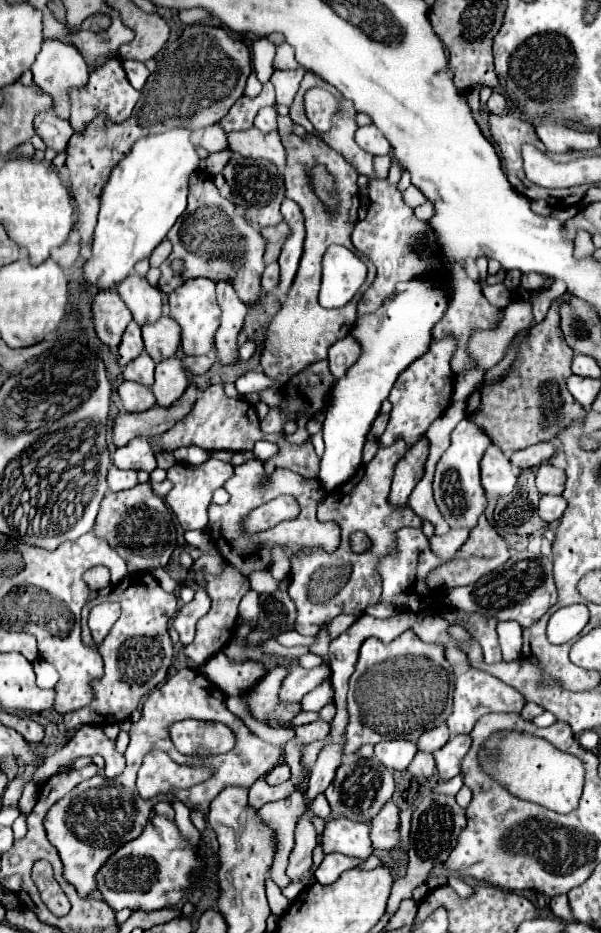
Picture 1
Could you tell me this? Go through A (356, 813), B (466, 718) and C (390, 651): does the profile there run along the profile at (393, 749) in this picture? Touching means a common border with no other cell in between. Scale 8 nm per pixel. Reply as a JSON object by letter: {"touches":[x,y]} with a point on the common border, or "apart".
{"A":{"touches":[383,764]},"B":"apart","C":{"touches":[395,739]}}

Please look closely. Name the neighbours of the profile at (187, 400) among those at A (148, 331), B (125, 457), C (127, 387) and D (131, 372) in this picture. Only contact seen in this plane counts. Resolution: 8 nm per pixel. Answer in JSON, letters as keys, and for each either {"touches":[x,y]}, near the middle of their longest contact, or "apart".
{"A":"apart","B":{"touches":[132,440]},"C":{"touches":[137,411]},"D":"apart"}

